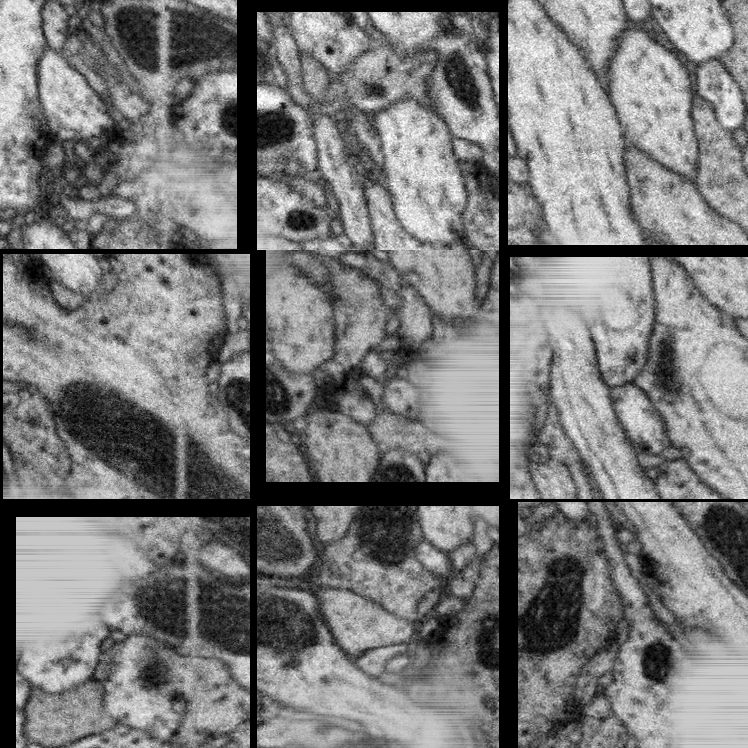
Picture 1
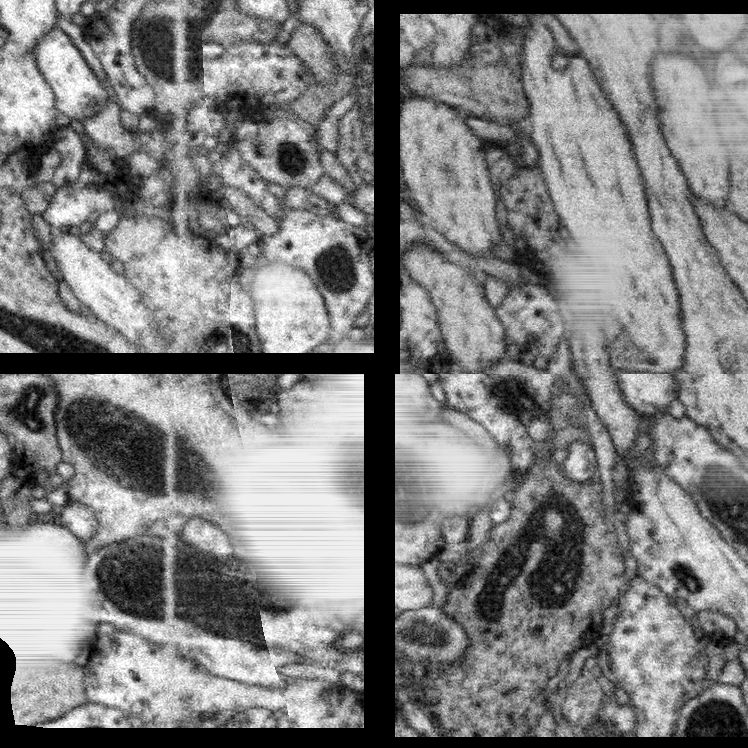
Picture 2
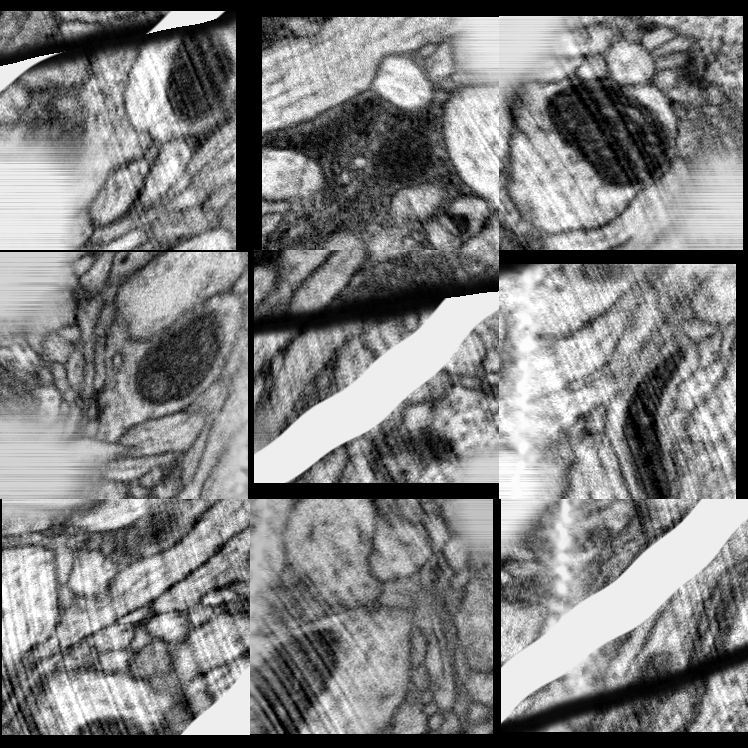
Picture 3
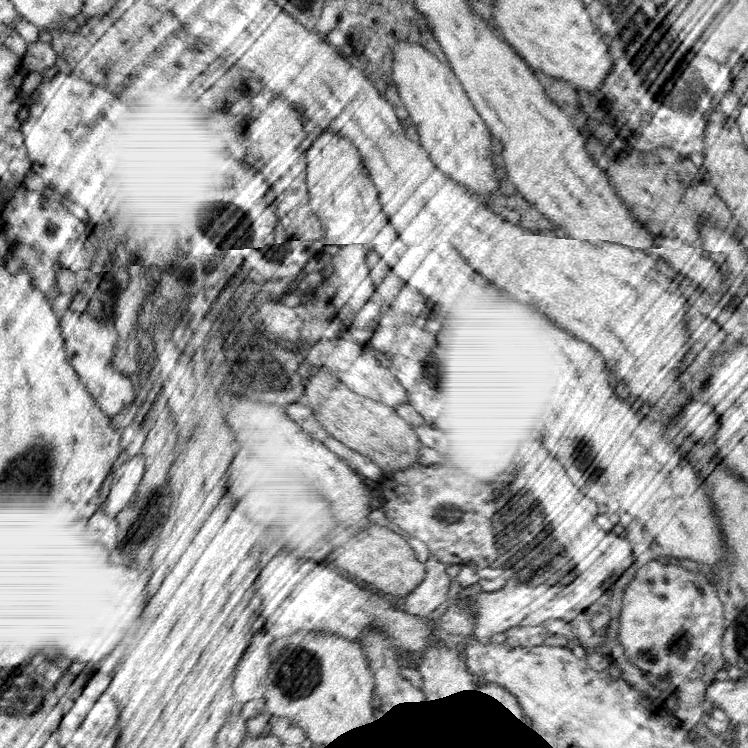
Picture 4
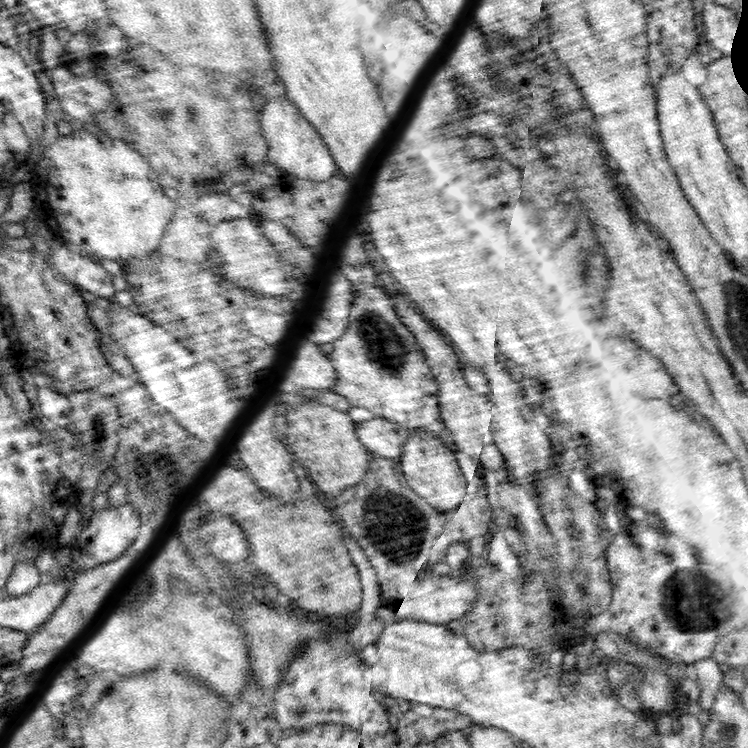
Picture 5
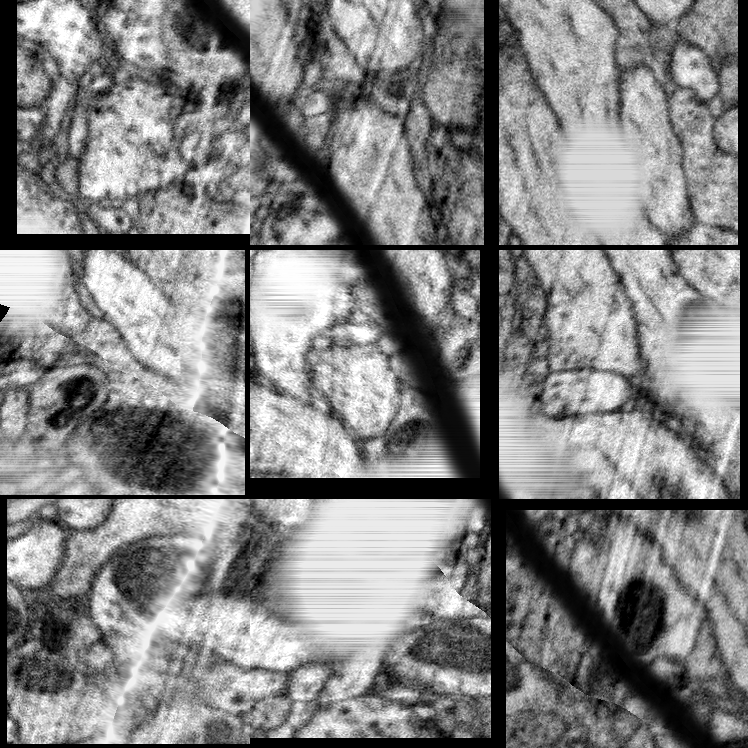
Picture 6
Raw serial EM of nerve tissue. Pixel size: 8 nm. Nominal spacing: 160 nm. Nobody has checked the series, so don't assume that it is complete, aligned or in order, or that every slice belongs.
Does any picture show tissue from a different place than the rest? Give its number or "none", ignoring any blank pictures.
3

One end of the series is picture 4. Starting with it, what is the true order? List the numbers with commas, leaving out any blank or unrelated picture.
4, 5, 6, 2, 1

